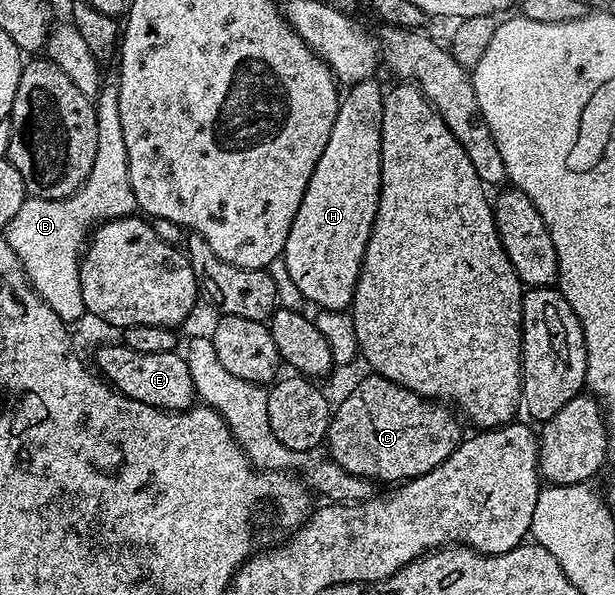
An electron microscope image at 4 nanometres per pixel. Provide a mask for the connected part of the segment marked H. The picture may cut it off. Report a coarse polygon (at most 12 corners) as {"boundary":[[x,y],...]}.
{"boundary":[[385,94],[340,95],[283,260],[348,311],[379,204]]}

